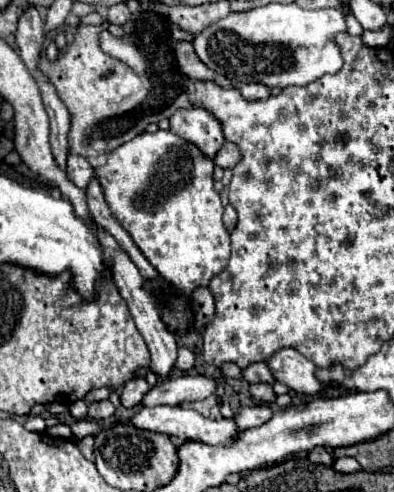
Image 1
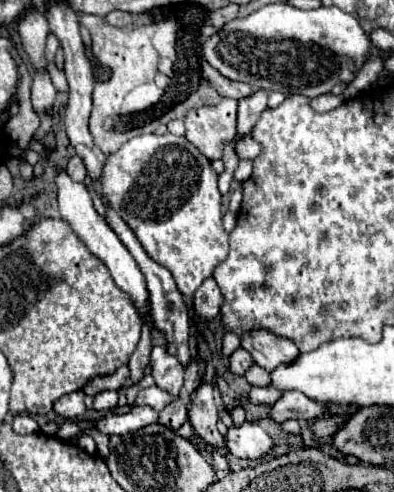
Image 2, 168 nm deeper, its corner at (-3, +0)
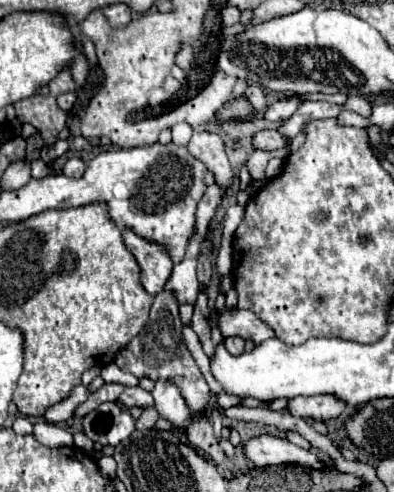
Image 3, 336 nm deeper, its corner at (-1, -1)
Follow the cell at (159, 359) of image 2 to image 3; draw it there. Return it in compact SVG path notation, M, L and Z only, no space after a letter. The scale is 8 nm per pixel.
M156 381L152 395L154 395L154 407L162 419L168 419L170 423L174 423L180 429L186 427L192 413L180 389L172 381Z

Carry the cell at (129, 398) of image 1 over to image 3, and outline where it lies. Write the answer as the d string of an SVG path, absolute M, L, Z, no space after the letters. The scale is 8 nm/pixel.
M122 229L122 237L126 241L126 247L130 249L130 253L136 257L136 261L140 265L142 287L150 295L158 295L164 289L164 285L172 273L172 261L168 257L166 249L162 245L156 245L156 243L150 243L150 241L138 237L130 229Z

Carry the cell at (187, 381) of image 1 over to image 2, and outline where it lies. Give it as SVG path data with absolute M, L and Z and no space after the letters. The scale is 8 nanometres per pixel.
M150 386L150 388L144 388L144 390L138 392L138 396L134 400L134 406L150 406L154 410L162 410L172 400L174 400L174 396L170 396L168 392L160 390L158 386Z

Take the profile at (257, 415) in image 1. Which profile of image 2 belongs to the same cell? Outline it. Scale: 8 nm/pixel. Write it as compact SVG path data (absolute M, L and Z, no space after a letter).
M284 392L284 396L272 406L270 418L276 422L284 422L288 418L316 422L318 418L324 416L324 412L326 408L322 404L310 400L302 392Z

